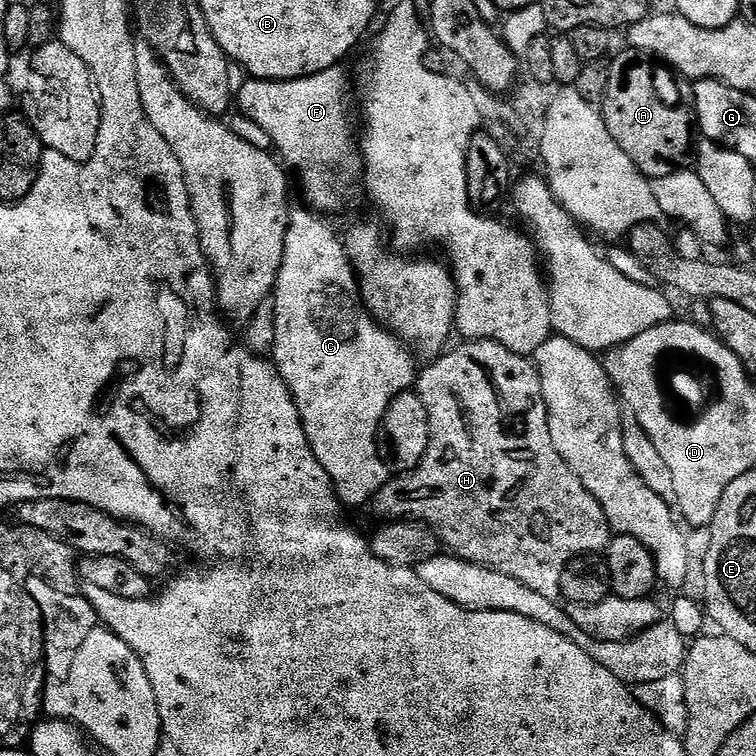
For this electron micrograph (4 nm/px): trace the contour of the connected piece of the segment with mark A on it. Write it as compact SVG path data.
M617 51L611 57L613 60L608 68L608 85L604 88L602 115L614 142L618 142L622 150L626 150L626 154L634 162L634 166L638 166L640 172L649 178L665 176L677 171L687 156L689 159L694 148L694 84L687 76L681 76L667 66L661 66L646 52L627 51Z

